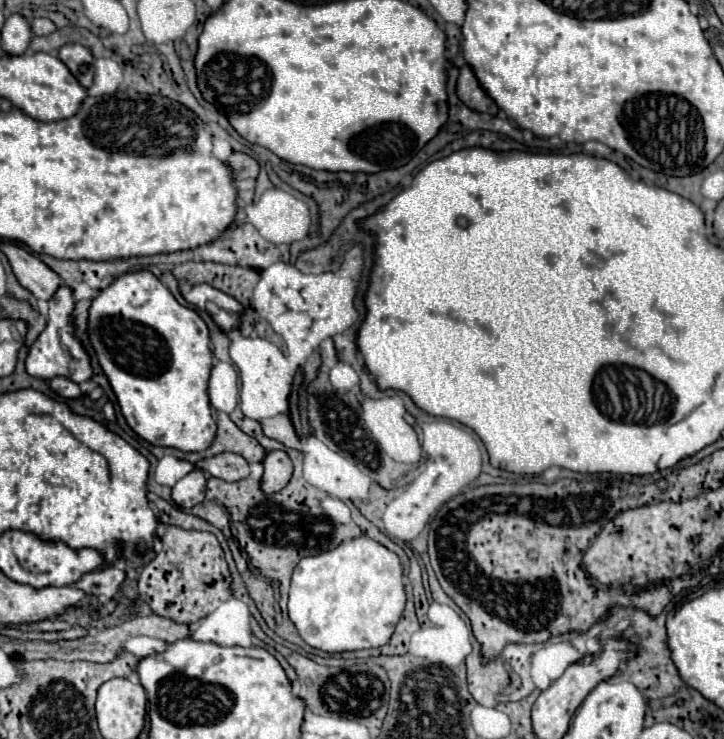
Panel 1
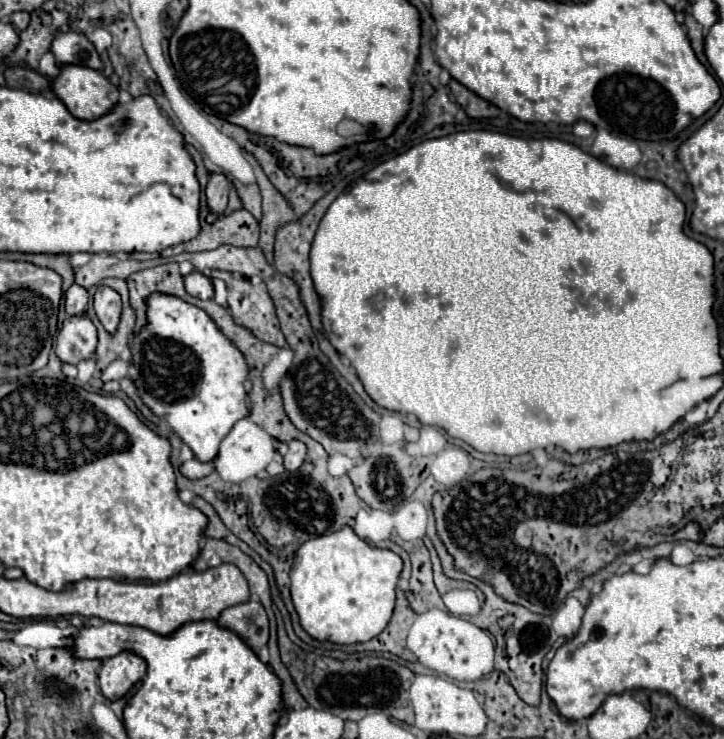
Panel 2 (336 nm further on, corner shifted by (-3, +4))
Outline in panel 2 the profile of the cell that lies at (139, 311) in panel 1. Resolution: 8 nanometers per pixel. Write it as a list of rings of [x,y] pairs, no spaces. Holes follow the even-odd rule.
[[[153,292],[145,300],[147,322],[133,336],[133,360],[131,364],[141,370],[135,380],[135,388],[143,404],[159,418],[169,422],[171,430],[193,450],[195,458],[201,462],[211,462],[217,456],[221,440],[229,434],[233,424],[247,416],[247,364],[243,354],[233,346],[233,342],[217,328],[217,324],[205,314],[205,310],[163,292]]]

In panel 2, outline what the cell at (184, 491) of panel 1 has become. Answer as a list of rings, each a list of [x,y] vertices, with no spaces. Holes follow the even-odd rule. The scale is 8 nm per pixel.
[[[193,458],[193,460],[189,460],[189,462],[183,462],[179,470],[181,470],[183,476],[195,480],[195,478],[205,478],[205,476],[209,476],[209,474],[213,472],[213,464],[211,464],[211,462],[199,462],[197,458]]]

